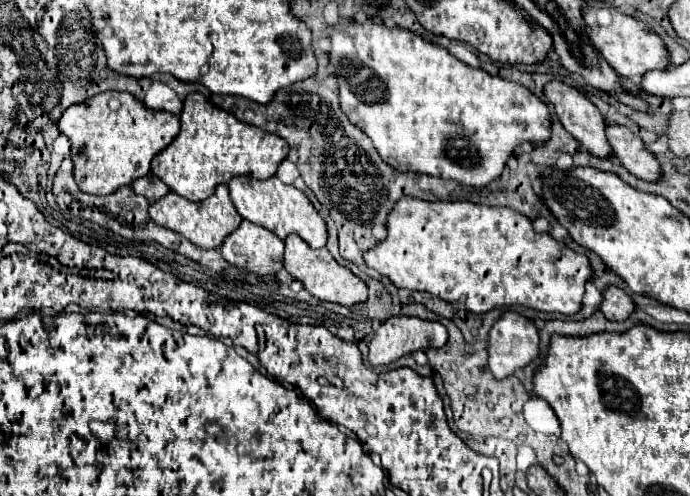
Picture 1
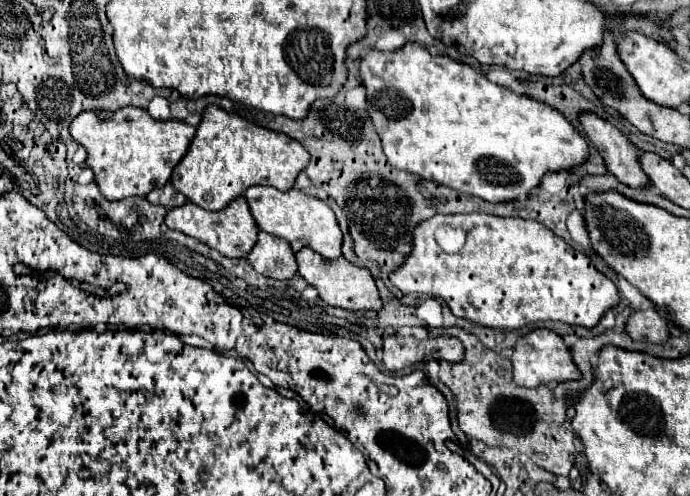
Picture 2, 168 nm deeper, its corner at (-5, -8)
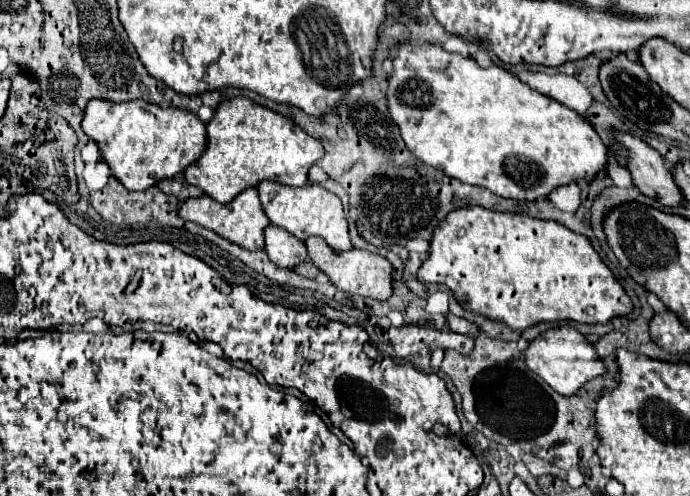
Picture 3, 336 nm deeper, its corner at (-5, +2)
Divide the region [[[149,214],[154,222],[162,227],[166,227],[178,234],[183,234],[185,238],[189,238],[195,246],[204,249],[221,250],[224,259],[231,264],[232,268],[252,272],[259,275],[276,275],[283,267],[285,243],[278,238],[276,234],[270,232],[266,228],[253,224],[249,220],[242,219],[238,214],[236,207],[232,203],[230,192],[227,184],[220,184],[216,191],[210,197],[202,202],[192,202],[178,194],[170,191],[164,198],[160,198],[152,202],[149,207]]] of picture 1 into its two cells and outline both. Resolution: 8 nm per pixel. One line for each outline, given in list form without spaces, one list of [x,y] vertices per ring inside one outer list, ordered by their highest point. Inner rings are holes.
[[[227,184],[217,186],[214,194],[206,197],[202,202],[192,202],[176,194],[176,192],[170,191],[164,198],[155,200],[150,204],[149,214],[156,224],[174,230],[178,234],[183,234],[195,246],[204,249],[222,247],[225,238],[232,234],[243,220],[232,203]]]
[[[243,219],[219,250],[232,268],[276,275],[283,267],[285,243],[270,230]]]

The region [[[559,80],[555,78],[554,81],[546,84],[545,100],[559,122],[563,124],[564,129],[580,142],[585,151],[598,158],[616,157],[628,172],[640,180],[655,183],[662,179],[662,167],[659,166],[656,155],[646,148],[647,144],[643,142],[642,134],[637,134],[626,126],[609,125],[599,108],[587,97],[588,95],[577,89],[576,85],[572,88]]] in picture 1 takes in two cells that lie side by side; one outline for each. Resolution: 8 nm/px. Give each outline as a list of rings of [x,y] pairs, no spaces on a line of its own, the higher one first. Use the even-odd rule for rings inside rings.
[[[555,78],[554,81],[549,82],[544,87],[545,100],[552,108],[559,122],[563,124],[565,130],[572,134],[578,142],[580,142],[583,149],[598,158],[610,158],[613,156],[613,148],[610,144],[607,135],[607,119],[600,113],[599,108],[587,97],[588,95],[577,89],[574,85],[568,86],[564,82],[559,82],[560,79]]]
[[[608,124],[606,135],[613,148],[613,157],[619,159],[628,172],[646,182],[655,183],[662,179],[662,167],[659,166],[656,155],[646,148],[642,134],[637,134],[626,126]]]

